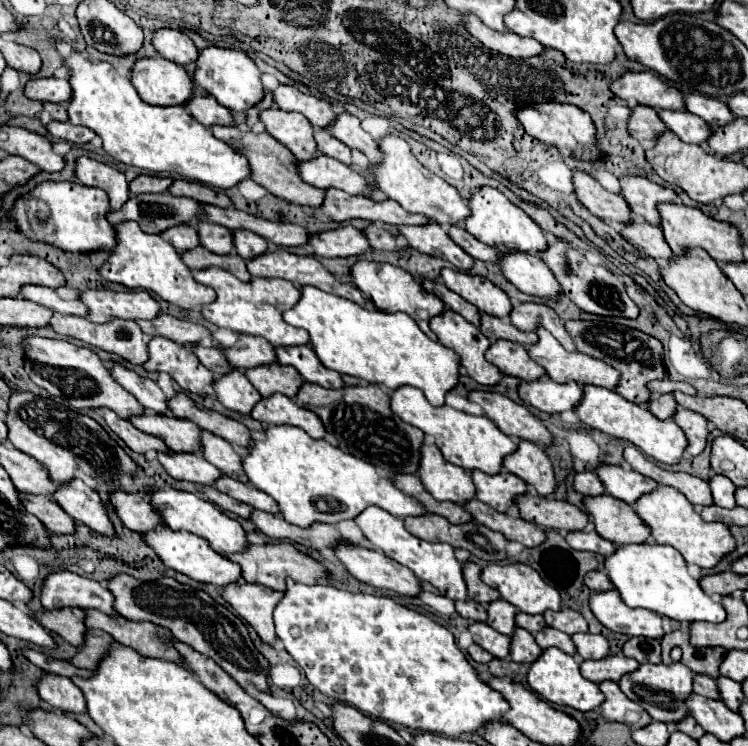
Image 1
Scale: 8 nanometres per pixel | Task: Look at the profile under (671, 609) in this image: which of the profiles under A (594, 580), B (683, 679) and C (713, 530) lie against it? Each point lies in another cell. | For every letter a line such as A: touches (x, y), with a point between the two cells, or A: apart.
A: touches (610, 580)
B: apart
C: touches (674, 548)

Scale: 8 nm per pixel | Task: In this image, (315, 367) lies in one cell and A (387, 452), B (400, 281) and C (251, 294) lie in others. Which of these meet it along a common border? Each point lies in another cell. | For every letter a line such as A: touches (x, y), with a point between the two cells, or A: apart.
A: touches (323, 386)
B: apart
C: touches (293, 345)

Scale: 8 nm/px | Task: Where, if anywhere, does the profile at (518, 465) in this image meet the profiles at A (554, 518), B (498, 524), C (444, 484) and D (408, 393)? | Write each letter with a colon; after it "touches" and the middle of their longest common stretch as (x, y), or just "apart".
A: touches (544, 495)
B: apart
C: apart
D: touches (509, 454)

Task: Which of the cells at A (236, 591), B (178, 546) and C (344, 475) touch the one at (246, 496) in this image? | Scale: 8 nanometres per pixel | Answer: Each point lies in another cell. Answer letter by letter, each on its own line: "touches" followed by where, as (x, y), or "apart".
A: apart
B: apart
C: touches (269, 495)

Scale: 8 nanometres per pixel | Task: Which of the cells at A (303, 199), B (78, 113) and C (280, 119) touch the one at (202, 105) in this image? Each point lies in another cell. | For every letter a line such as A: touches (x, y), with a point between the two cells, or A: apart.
A: touches (222, 125)
B: touches (195, 117)
C: apart

